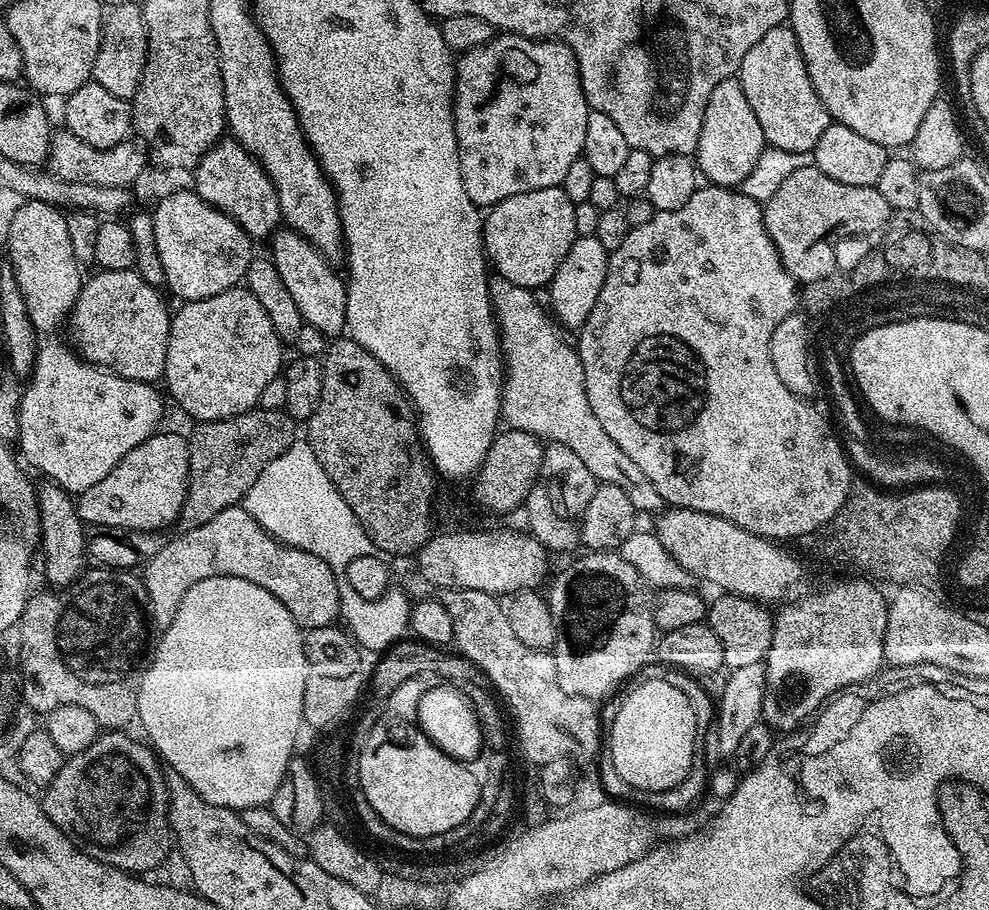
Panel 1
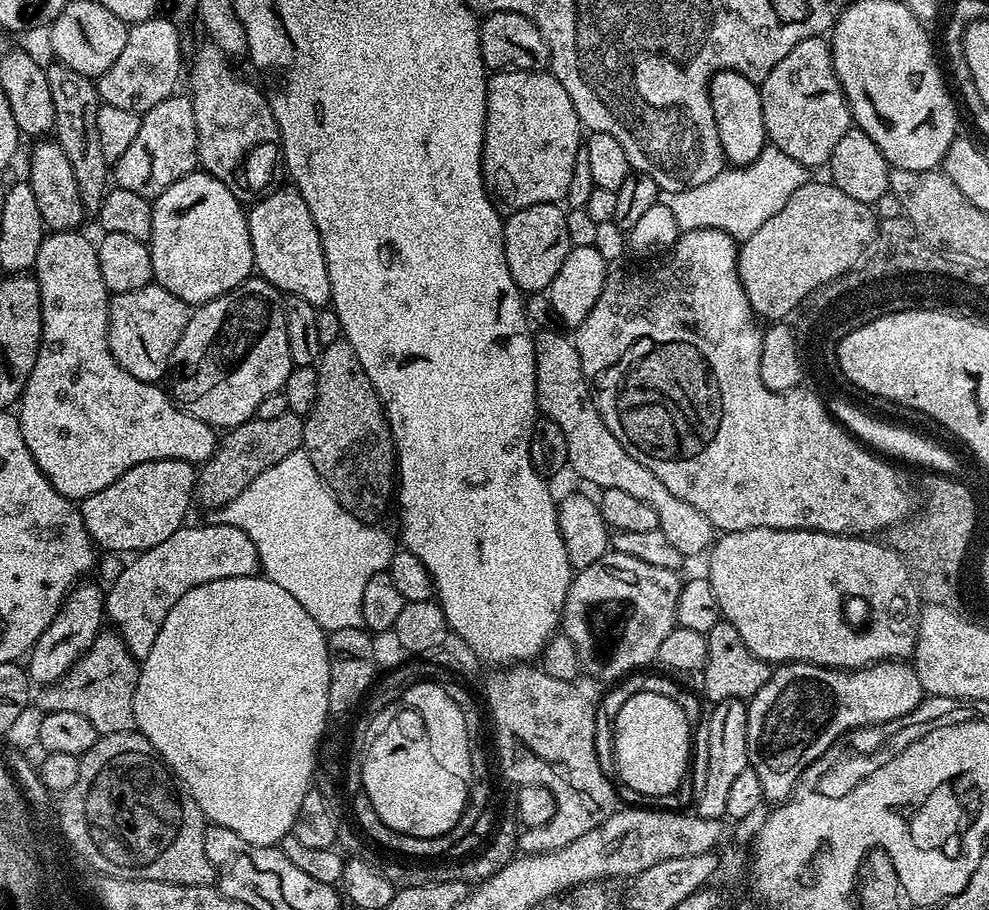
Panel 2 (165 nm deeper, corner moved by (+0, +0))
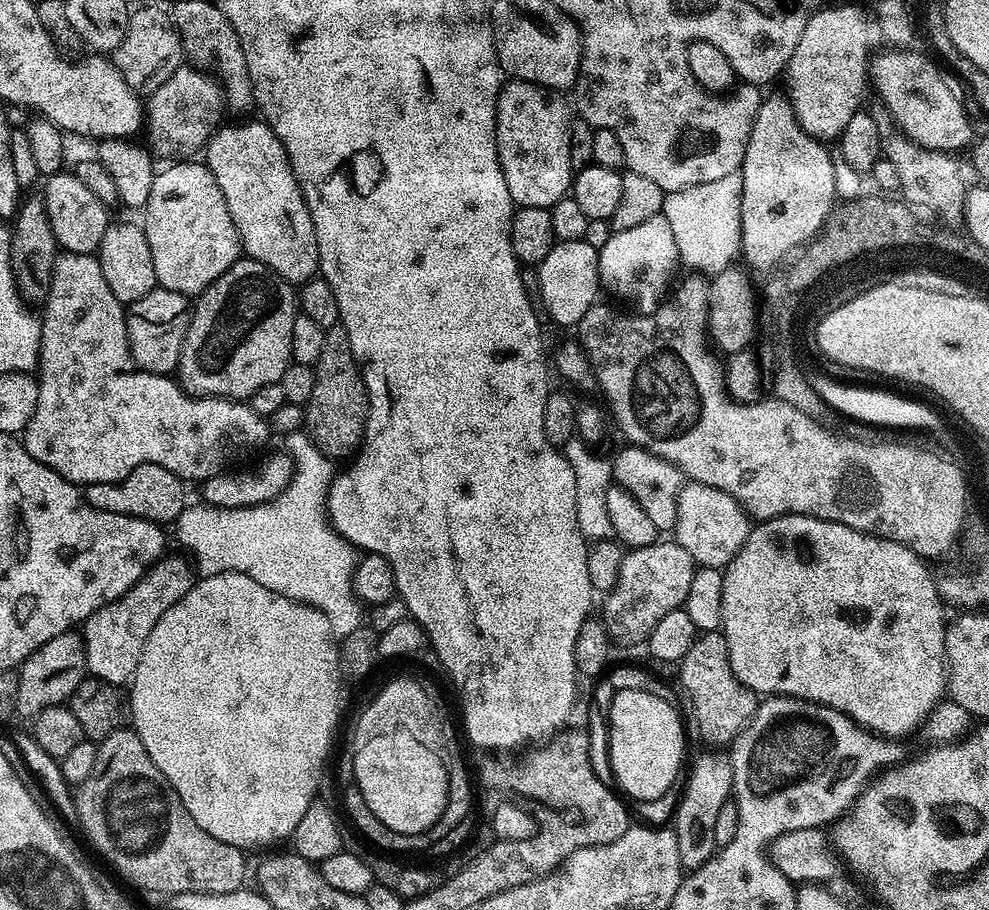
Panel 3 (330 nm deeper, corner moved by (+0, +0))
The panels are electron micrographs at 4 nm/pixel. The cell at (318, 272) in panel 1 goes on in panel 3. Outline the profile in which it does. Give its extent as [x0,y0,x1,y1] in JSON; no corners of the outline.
[206,123,320,286]

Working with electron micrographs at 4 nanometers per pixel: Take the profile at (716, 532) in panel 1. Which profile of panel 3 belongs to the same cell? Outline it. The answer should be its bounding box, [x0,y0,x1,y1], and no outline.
[720,516,946,738]

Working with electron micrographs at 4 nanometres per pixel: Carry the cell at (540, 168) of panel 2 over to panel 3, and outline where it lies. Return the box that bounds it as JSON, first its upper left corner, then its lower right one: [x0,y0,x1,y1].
[496,79,574,210]

